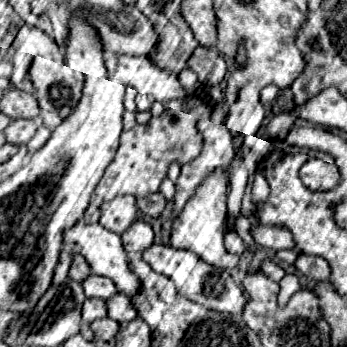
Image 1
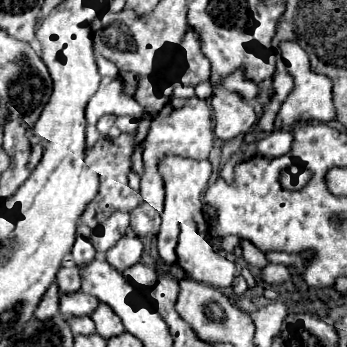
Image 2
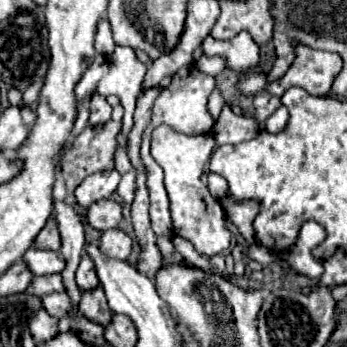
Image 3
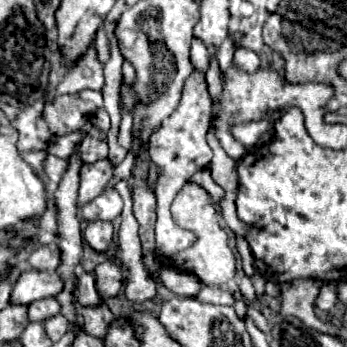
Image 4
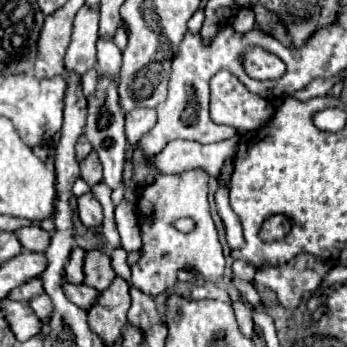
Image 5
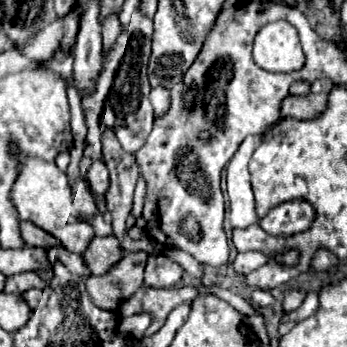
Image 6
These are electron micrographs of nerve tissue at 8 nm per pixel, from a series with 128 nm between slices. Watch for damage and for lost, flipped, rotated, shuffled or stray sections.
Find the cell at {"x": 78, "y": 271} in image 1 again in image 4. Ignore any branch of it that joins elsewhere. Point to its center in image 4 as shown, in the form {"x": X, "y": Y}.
{"x": 49, "y": 258}

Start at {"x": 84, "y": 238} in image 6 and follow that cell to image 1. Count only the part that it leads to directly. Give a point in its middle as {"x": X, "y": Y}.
{"x": 120, "y": 308}

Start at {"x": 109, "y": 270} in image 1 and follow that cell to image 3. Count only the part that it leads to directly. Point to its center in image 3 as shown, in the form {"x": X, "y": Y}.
{"x": 159, "y": 345}

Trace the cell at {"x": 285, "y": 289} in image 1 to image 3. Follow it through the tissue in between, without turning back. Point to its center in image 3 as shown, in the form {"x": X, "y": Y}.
{"x": 190, "y": 254}

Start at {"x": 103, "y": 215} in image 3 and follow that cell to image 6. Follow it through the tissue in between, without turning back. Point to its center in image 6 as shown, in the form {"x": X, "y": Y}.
{"x": 98, "y": 178}

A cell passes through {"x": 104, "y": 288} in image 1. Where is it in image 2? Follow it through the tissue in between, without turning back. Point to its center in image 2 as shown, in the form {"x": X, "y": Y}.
{"x": 72, "y": 305}

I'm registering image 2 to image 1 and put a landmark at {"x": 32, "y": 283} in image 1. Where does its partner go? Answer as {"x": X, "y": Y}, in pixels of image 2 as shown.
{"x": 27, "y": 311}

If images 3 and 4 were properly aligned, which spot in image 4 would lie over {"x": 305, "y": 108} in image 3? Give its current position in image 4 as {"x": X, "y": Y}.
{"x": 308, "y": 132}

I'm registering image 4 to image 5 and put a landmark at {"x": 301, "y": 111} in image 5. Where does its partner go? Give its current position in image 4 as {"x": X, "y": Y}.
{"x": 305, "y": 125}

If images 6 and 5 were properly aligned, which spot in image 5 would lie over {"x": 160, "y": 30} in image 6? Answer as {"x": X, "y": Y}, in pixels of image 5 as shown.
{"x": 134, "y": 46}

